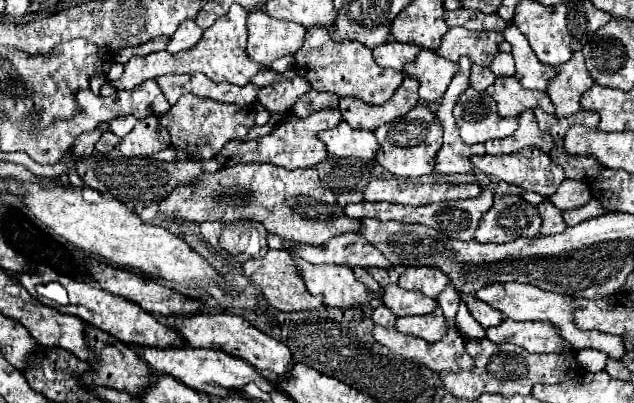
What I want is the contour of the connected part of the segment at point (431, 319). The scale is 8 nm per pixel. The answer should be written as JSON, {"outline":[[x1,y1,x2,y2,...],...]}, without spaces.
{"outline":[[436,306,436,310,432,314,398,318,396,320,396,330,404,332,404,334,418,336,418,338,424,338,426,342,436,342,436,340,444,338,444,334,448,332,448,324,446,324,446,318,442,314,442,308]]}

